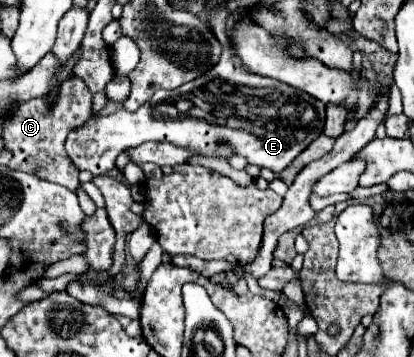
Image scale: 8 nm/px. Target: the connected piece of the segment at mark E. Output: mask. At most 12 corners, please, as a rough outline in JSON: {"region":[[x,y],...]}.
{"region":[[219,63],[69,131],[105,175],[147,141],[215,157],[231,145],[279,175],[323,133],[325,103]]}

